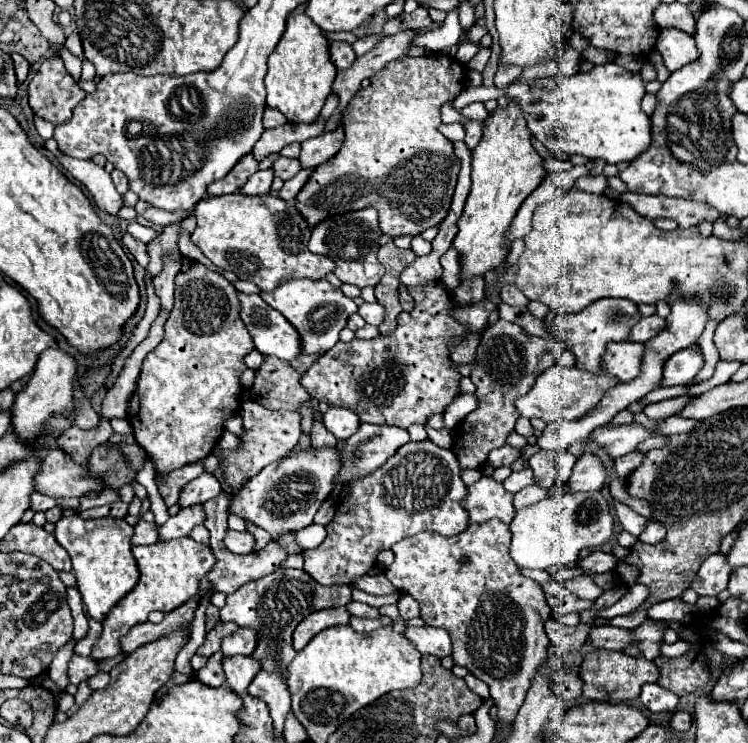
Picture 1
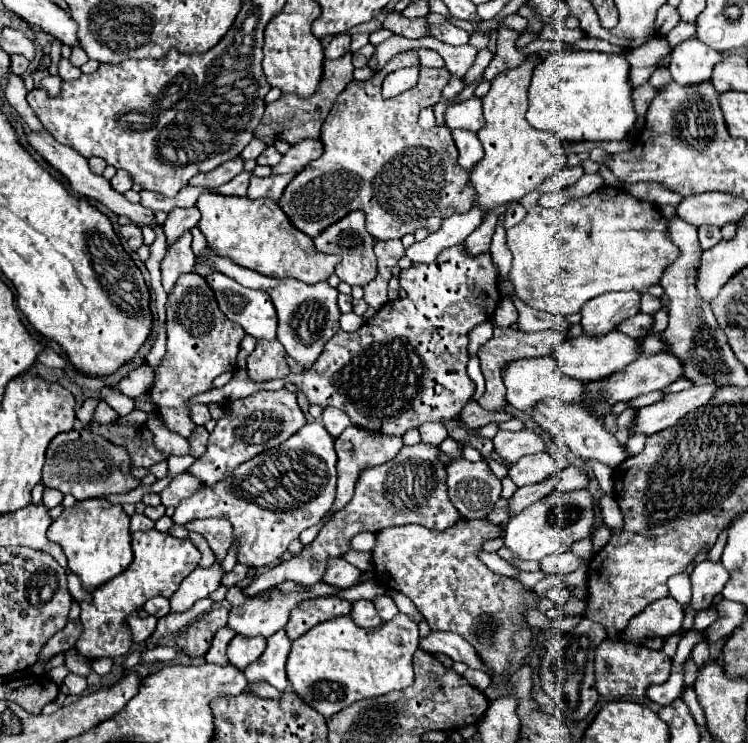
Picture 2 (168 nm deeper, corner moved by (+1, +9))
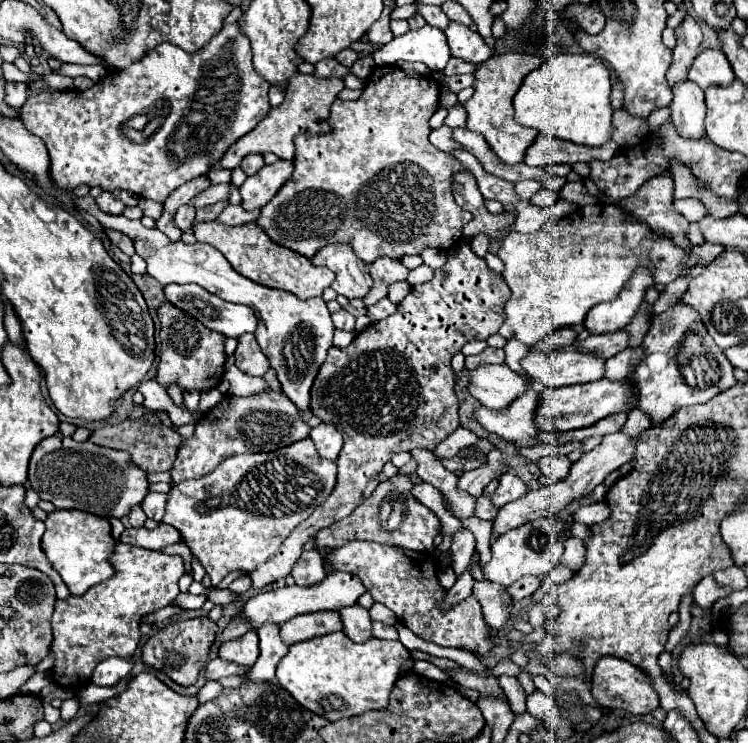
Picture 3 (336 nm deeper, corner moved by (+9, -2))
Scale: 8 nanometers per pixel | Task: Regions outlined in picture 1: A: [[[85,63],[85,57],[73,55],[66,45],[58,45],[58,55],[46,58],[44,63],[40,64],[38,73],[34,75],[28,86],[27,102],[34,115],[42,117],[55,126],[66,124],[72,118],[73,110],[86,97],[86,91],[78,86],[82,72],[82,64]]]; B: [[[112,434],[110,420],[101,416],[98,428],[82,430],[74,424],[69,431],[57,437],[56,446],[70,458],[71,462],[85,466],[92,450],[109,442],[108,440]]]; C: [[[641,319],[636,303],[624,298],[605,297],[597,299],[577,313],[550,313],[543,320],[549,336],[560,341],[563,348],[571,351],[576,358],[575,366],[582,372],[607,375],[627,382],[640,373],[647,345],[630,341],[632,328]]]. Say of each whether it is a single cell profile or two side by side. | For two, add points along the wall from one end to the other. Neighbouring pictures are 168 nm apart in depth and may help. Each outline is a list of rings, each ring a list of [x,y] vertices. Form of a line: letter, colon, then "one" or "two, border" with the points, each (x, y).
A: two, border (58, 54), (63, 60), (65, 69), (78, 79)
B: one
C: two, border (628, 340), (612, 341), (605, 348), (602, 355), (602, 363), (607, 373)

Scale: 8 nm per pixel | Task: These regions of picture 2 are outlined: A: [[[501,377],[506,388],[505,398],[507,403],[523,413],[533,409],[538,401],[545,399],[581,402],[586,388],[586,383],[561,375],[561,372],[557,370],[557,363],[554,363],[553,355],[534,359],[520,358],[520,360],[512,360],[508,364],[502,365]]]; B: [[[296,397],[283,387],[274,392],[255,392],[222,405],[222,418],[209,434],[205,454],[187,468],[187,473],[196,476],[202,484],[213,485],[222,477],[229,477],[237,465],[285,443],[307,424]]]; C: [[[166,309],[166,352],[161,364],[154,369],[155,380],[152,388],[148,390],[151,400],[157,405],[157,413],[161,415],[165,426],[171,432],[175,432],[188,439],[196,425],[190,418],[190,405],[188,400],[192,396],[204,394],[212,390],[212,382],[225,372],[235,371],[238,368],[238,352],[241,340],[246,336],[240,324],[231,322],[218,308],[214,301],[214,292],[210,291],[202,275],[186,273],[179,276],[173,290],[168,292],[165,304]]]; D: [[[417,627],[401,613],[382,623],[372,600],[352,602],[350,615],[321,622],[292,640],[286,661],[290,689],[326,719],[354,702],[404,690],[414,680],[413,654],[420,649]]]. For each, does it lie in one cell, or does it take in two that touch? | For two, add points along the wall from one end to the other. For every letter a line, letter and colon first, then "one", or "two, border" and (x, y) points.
A: one
B: one
C: one
D: two, border (350, 615), (362, 627), (371, 628), (382, 623)

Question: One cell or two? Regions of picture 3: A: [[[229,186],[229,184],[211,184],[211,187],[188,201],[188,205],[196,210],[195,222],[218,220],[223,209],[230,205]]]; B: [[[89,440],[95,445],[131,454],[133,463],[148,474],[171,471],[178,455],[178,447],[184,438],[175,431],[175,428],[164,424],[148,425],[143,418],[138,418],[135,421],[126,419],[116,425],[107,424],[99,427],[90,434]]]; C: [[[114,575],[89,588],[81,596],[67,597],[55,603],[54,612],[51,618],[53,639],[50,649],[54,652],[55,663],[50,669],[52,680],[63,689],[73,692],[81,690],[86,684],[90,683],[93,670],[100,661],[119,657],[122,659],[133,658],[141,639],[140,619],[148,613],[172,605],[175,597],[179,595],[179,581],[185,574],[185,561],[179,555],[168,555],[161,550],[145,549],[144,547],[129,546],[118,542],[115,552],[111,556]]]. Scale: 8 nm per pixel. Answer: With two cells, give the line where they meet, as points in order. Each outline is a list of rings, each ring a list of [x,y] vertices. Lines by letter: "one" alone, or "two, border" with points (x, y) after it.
A: two, border (227, 200), (213, 202), (196, 210)
B: one
C: one

